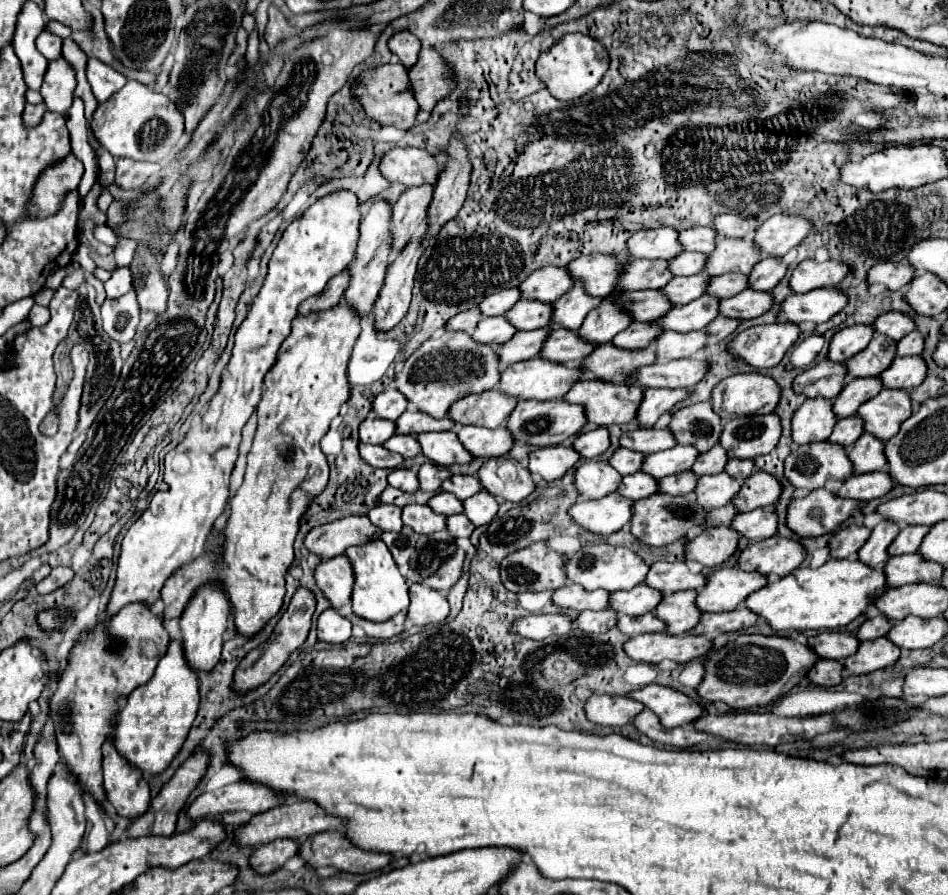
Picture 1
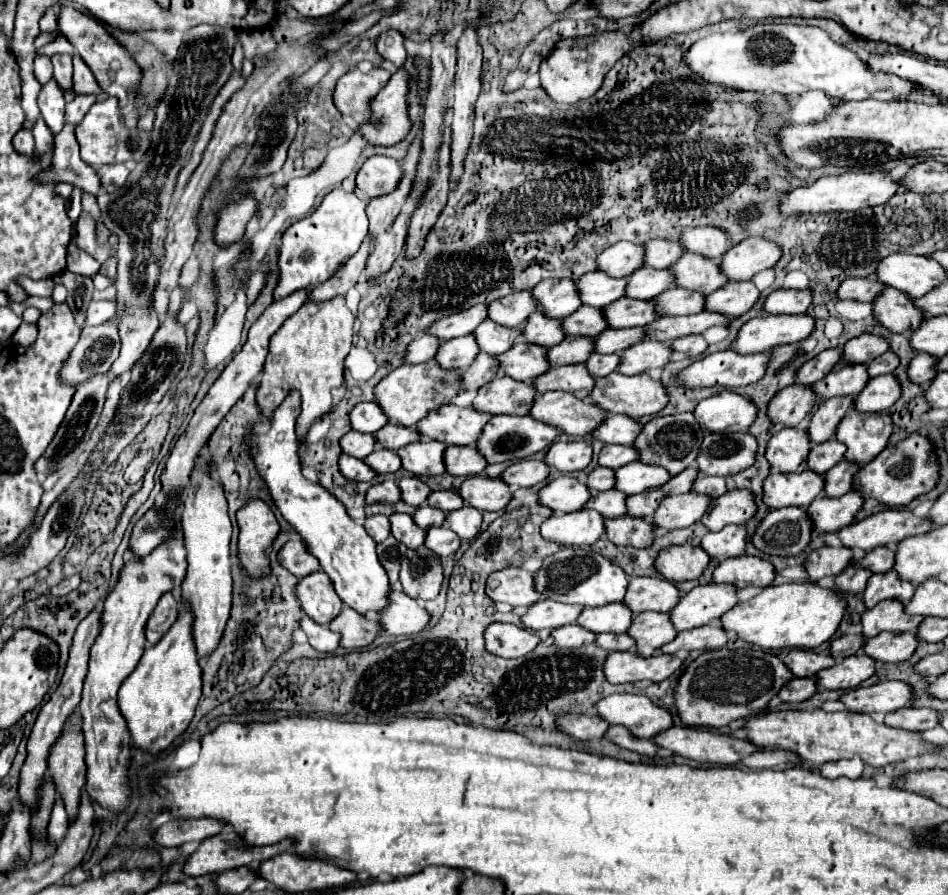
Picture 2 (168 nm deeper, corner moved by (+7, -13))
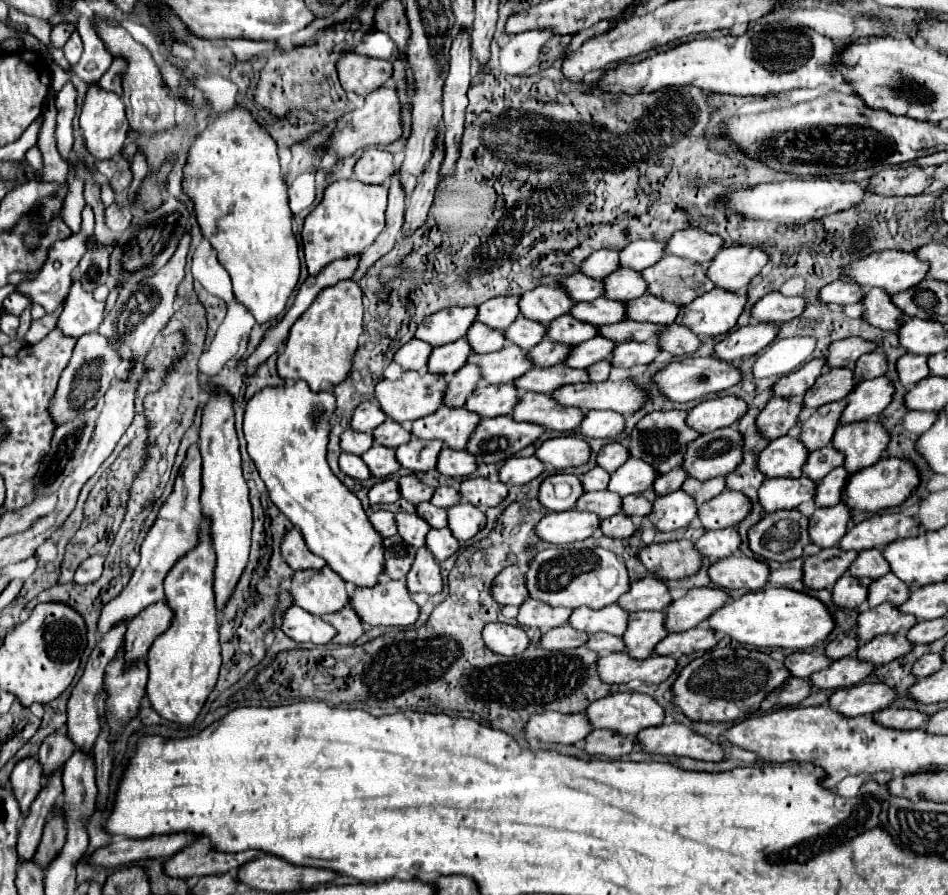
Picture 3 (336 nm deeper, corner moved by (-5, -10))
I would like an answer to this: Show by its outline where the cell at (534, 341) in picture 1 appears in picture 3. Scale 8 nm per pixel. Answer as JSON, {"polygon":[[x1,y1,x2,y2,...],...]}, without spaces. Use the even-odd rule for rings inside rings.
{"polygon":[[466,363,454,377,448,379,448,391,446,391,446,397,444,397,444,405,450,405,450,407,464,405,466,399,478,387,480,379,482,379,480,367]]}

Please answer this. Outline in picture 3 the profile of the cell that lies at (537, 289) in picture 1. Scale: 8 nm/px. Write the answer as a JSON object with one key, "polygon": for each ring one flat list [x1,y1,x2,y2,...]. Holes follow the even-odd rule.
{"polygon":[[512,295,512,297,496,297,496,299,488,299,486,303,482,303,478,321,494,327,494,329,508,329,516,317,520,315,520,297]]}

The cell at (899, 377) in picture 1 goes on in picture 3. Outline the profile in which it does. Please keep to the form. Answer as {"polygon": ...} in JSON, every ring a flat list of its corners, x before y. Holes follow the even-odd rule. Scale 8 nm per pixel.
{"polygon":[[876,377,872,381,862,381,852,395,848,395,848,407,844,409,842,423,866,421,878,417,894,397,894,385,890,379]]}

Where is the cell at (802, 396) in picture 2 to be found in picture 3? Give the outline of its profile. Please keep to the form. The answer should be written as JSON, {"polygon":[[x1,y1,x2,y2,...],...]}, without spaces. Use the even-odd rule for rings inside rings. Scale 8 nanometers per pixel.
{"polygon":[[772,397,766,409,758,415,758,427,766,439,778,439,798,425,798,415,804,403,790,397]]}

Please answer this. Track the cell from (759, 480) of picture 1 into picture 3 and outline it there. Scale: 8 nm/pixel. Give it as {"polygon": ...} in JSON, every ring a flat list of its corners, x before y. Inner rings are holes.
{"polygon":[[722,491,716,499,698,507,698,517,704,529,724,529,734,527,752,511,752,503,740,491]]}

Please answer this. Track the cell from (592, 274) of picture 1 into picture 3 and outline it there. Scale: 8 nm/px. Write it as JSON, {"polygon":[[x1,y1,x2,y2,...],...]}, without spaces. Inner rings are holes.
{"polygon":[[540,285,520,299,520,311,524,317,540,321,548,325,552,319,558,319,560,315,570,313,570,309,576,305,576,301,564,291,564,287,554,285]]}

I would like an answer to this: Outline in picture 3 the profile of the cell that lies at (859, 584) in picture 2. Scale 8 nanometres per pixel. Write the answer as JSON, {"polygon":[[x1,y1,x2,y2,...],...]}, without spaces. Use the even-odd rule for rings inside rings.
{"polygon":[[846,573,836,581,836,585,832,589,832,599,840,607,858,609,868,597,870,583,872,583,872,579,868,579,868,577,858,579,858,577,852,577]]}

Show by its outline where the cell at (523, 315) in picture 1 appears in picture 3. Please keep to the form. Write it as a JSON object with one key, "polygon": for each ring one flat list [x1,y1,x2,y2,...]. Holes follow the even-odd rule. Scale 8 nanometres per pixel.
{"polygon":[[474,323,466,337,472,343,474,353,500,351,500,347,506,347,506,343,508,343,508,339,504,339,504,331,492,329,492,327,484,325,484,323]]}

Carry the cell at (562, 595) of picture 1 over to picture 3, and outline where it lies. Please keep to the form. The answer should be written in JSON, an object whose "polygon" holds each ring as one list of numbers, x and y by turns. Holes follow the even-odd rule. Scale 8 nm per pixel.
{"polygon":[[526,599,520,605,520,613,516,619,522,627,536,627,540,631,548,631,564,625,570,619,570,615,572,615,572,609,568,607,552,607,544,601]]}

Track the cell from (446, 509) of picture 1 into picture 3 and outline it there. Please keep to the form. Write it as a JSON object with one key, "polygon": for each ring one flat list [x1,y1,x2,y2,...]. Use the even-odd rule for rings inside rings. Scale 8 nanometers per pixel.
{"polygon":[[420,503,418,505,418,515,426,519,426,523,434,529,442,529,442,527,448,527,448,515,446,515,446,509,440,509,440,507,434,507,432,503]]}

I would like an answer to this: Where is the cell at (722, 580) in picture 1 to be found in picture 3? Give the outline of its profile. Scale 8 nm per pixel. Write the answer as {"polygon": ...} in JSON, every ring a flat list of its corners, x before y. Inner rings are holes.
{"polygon":[[720,587,690,589,682,599,668,605,668,631,688,631,702,621,708,621,708,615,724,607,728,599,732,597]]}

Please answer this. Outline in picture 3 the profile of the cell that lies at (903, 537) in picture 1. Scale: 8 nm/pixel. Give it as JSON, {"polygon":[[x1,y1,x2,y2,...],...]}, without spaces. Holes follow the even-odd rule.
{"polygon":[[868,549,868,551,860,551,856,561,850,565,848,569,850,575,854,577,870,577,870,579,878,579,886,573,890,573,890,565,884,559,880,549]]}

